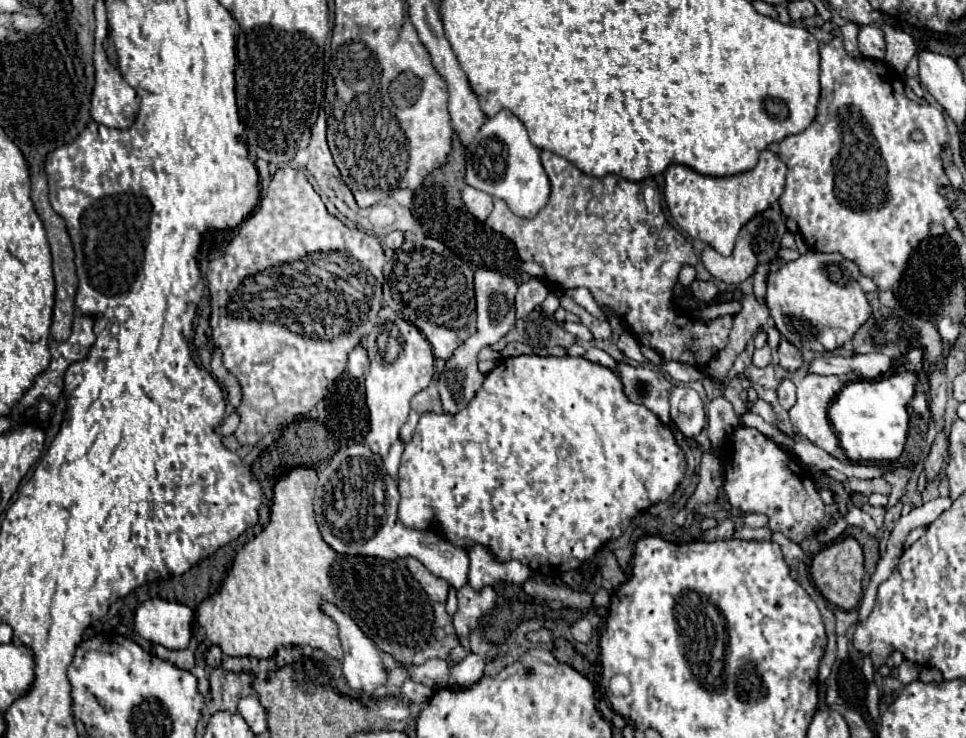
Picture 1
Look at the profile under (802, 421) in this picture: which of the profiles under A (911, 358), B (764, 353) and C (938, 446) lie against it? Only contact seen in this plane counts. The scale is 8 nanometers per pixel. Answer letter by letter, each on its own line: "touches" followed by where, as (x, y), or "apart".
A: touches (830, 419)
B: apart
C: apart

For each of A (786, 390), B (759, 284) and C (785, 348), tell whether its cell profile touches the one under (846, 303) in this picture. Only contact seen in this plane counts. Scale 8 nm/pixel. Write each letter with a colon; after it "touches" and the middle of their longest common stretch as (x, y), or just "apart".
A: apart
B: touches (766, 287)
C: touches (792, 343)

